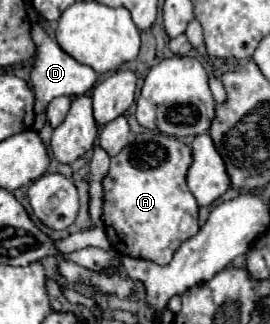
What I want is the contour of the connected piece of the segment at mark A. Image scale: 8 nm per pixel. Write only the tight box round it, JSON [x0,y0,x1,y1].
[104,132,198,264]

